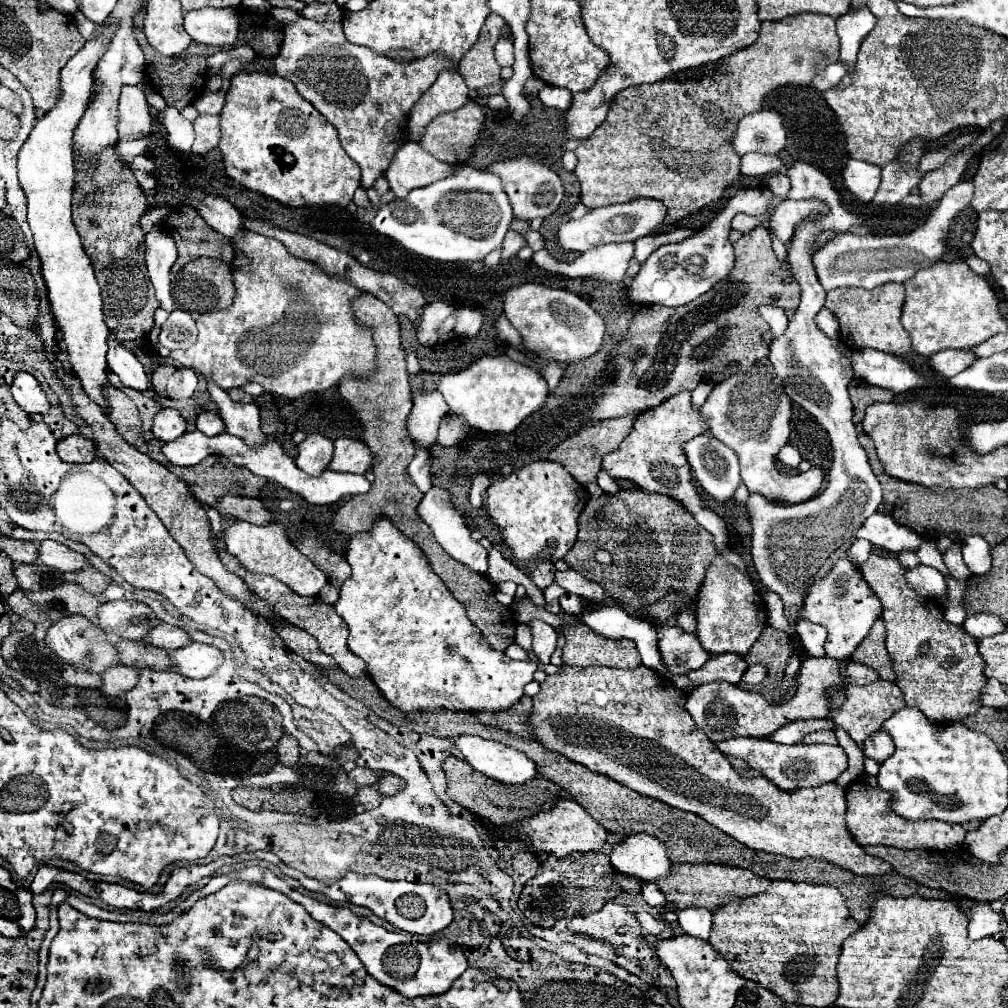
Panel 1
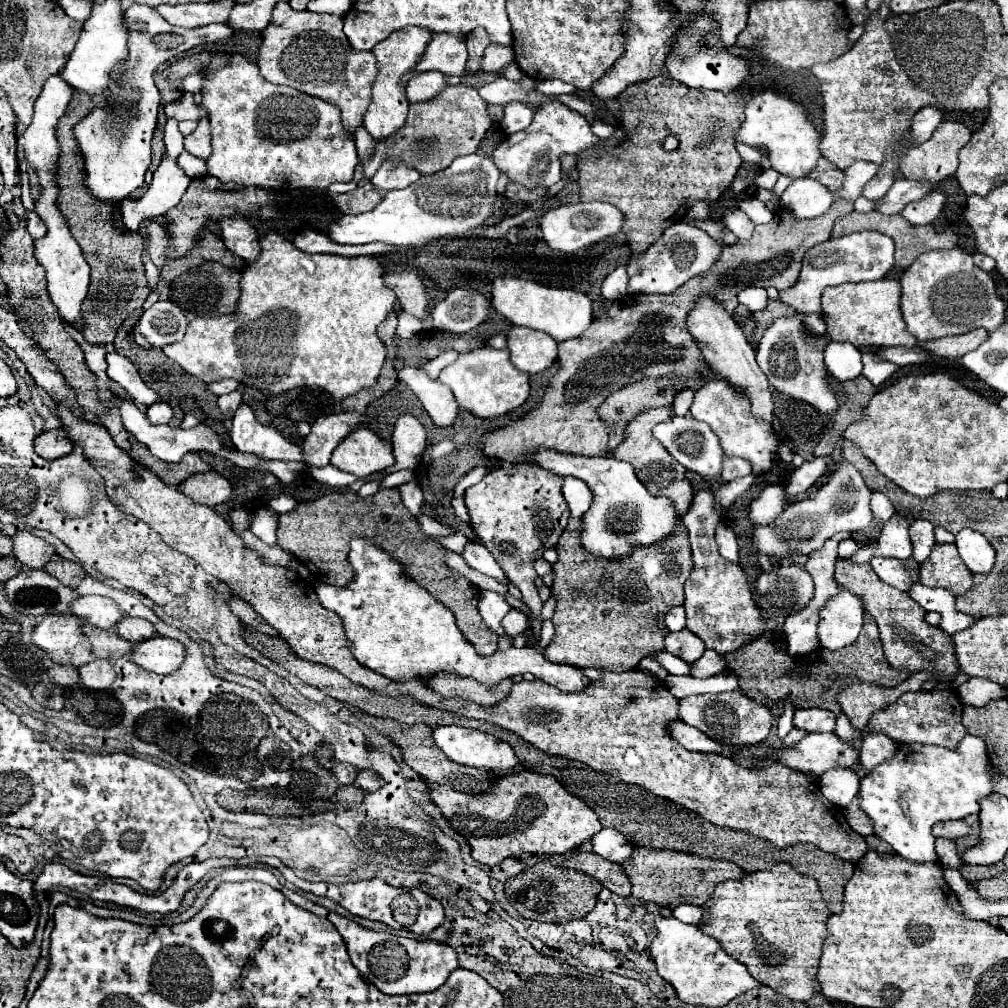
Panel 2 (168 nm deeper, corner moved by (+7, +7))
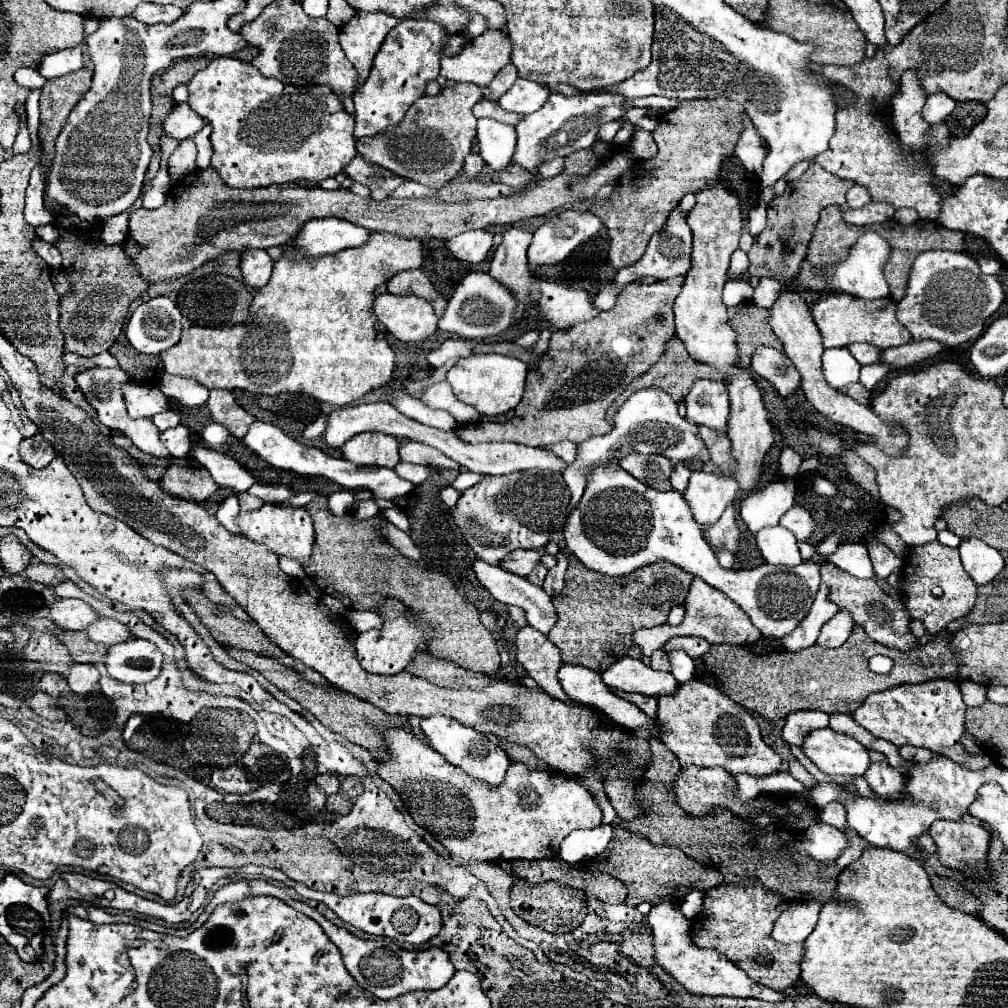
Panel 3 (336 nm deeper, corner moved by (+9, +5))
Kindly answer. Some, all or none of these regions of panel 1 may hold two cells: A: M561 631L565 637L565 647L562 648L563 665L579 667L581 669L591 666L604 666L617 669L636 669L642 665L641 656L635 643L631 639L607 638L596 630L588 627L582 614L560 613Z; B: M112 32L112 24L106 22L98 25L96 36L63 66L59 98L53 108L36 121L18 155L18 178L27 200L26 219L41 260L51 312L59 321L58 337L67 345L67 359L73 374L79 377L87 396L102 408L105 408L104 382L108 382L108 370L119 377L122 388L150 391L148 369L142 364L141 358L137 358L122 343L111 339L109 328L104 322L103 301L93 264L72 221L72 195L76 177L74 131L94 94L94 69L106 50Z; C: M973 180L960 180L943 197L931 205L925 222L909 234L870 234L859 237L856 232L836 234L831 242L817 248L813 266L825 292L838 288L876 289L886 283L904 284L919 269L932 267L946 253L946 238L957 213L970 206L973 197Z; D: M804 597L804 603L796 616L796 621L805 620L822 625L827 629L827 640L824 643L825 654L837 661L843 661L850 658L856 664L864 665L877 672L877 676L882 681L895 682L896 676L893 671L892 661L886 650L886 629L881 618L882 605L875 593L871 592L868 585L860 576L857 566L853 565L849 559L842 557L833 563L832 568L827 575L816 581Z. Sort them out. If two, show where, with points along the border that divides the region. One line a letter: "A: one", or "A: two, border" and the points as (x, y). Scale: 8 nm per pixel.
A: one
B: two, border (110, 339), (107, 341), (105, 355), (108, 369)
C: one
D: two, border (879, 618), (872, 624), (866, 635), (853, 649), (850, 657)

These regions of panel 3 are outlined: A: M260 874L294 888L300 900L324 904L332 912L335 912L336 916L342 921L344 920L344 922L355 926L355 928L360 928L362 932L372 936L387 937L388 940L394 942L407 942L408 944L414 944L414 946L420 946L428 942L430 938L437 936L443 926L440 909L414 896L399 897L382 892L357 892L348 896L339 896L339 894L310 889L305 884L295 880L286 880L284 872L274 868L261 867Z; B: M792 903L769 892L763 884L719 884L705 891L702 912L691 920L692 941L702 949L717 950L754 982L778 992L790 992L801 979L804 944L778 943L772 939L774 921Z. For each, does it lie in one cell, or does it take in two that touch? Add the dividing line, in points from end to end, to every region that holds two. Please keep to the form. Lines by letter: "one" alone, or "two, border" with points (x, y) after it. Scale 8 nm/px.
A: one
B: one

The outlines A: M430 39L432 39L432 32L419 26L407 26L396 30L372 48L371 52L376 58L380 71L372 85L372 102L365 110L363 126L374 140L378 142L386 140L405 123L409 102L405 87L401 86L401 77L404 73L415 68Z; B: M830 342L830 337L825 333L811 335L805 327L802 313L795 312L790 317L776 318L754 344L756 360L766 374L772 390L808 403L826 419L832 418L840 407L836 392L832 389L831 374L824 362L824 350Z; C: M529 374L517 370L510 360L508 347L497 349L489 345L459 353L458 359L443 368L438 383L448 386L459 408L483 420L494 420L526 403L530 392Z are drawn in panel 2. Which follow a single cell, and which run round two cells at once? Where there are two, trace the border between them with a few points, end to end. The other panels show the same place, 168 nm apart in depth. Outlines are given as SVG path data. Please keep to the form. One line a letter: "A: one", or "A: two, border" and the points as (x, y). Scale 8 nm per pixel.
A: one
B: one
C: one

